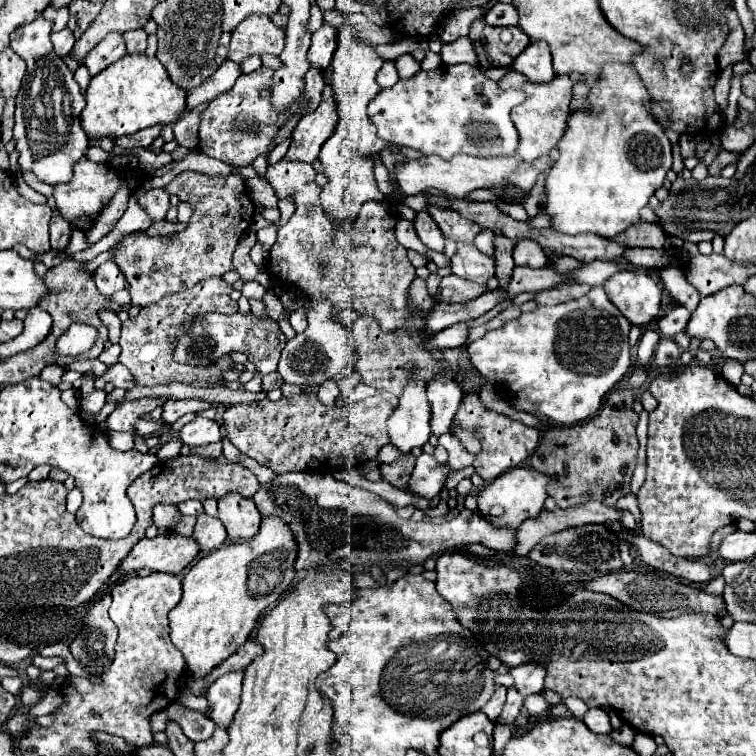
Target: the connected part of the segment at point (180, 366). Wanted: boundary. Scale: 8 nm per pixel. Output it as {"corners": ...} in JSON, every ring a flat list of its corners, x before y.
{"corners":[[210,277,202,283,196,283,194,287,166,295,158,303,140,309,138,317,134,321,122,323,122,335,120,335,120,363,128,367,128,371,134,375,136,385,152,387,152,385,166,385,166,383,198,383,198,381,220,381,224,379,224,373,228,369,234,369,234,359,228,355,222,355,216,363,206,367,190,367,186,363,178,363,172,359,176,341,186,335,200,315,208,313,236,313,238,305,230,299,232,285,228,285,222,277]]}

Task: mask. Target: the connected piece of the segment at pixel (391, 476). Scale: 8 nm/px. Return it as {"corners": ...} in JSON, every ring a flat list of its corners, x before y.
{"corners":[[410,454,410,456,406,455,396,459,394,463,380,465,382,479,386,479,388,483,392,483,398,489,404,489,408,485,408,479,410,479,410,473,412,473,412,463,415,463,415,461,416,457]]}

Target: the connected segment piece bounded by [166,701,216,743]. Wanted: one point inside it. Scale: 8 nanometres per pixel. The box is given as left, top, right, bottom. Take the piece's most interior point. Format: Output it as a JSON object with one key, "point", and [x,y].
{"point":[196,725]}

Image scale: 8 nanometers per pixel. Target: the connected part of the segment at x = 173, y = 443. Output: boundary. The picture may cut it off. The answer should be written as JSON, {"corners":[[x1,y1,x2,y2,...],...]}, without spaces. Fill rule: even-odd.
{"corners":[[172,437,166,443,160,445,160,449,156,451,158,459,172,459,178,453,178,447,182,447,182,439,180,437]]}

